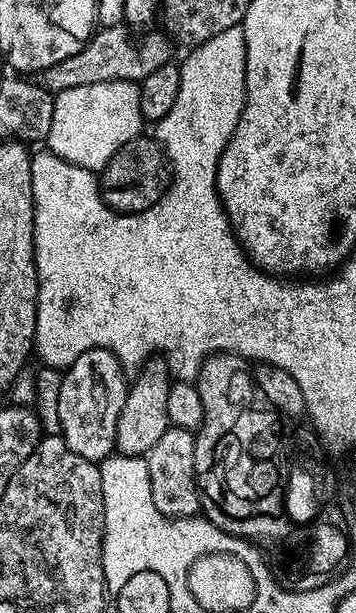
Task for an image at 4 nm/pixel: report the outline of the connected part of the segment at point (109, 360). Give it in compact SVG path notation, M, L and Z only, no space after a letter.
M105 348L81 352L81 356L62 371L59 395L55 398L55 414L59 417L57 430L65 444L85 460L98 464L115 450L117 416L121 416L121 408L125 408L129 389L129 378L123 374L126 374L125 368L117 356Z

